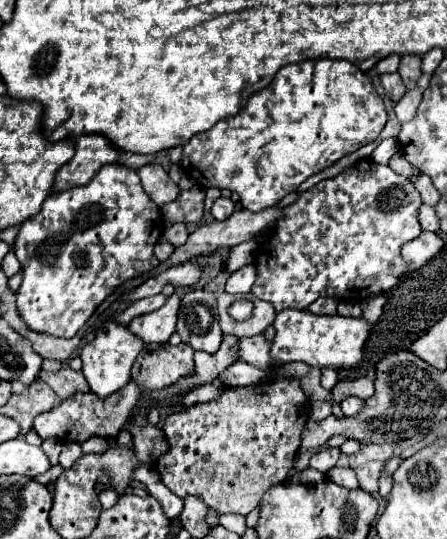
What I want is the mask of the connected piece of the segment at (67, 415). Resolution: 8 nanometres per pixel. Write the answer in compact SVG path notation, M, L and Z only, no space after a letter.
M131 379L123 389L111 393L107 399L97 397L93 391L89 393L75 393L71 397L67 397L63 403L59 403L57 407L53 407L51 411L45 411L41 415L35 417L33 429L43 437L57 437L57 439L71 439L71 441L79 441L83 443L85 439L89 439L91 435L101 435L101 437L113 437L117 435L123 425L127 423L127 419L133 413L133 407L137 407L137 401L141 399L143 389Z

